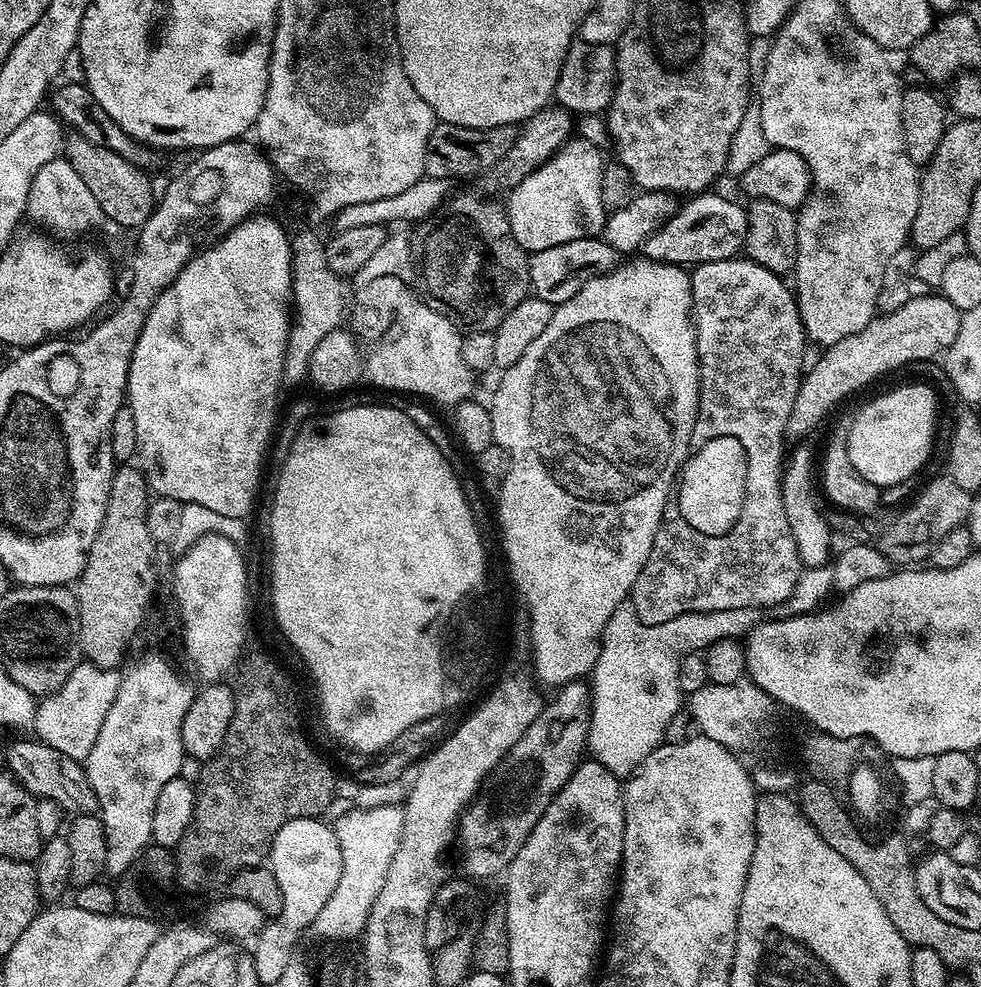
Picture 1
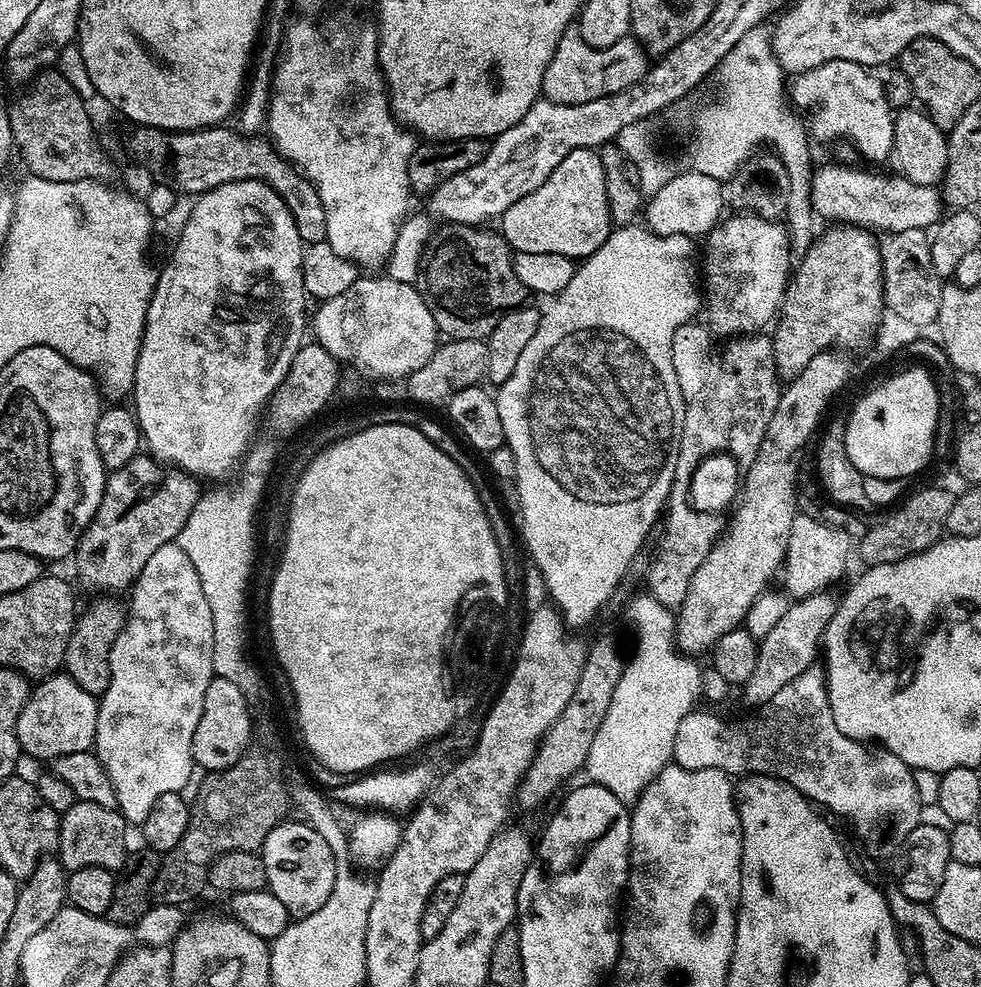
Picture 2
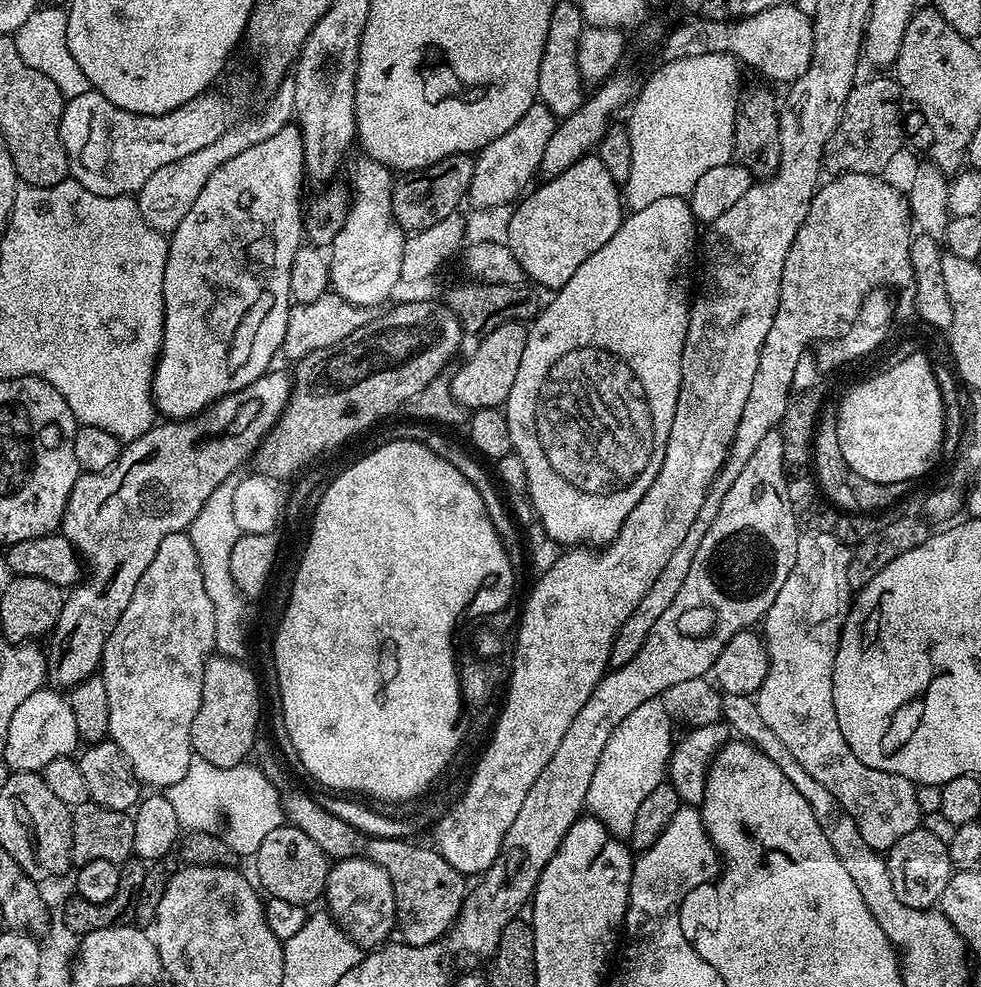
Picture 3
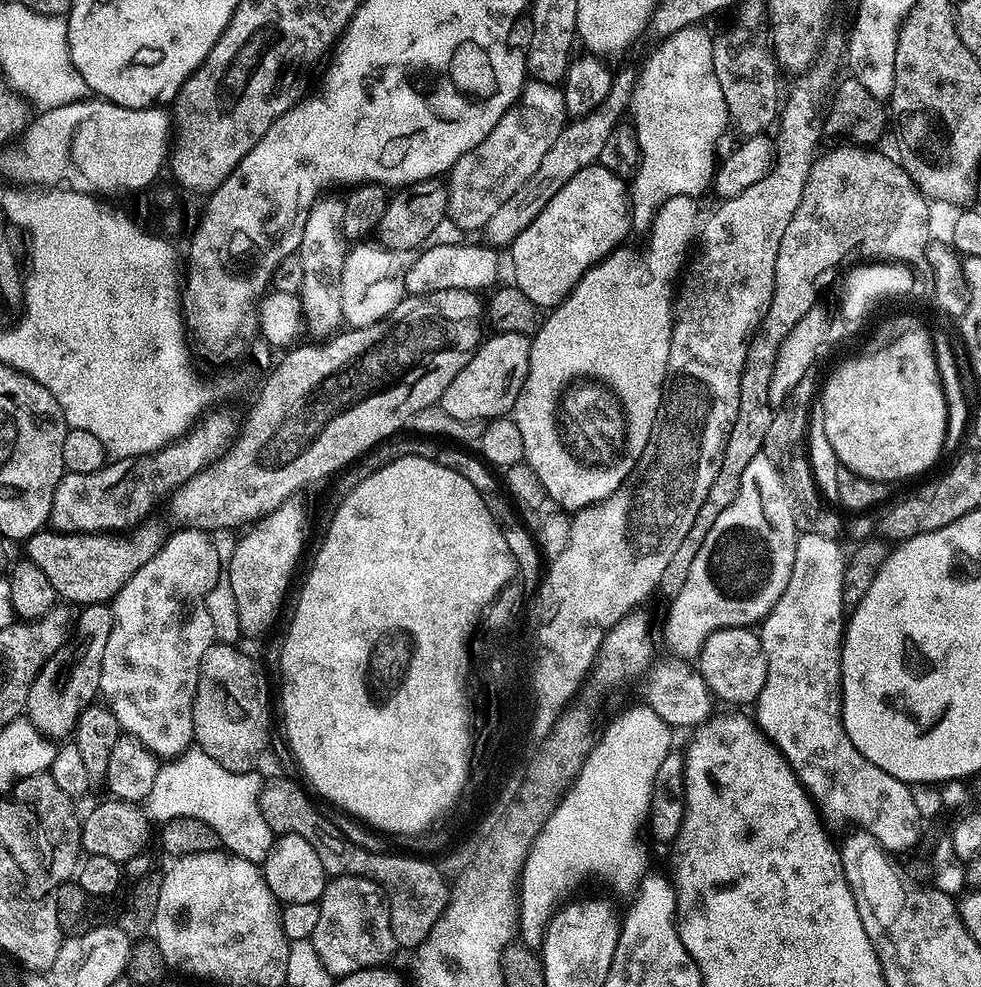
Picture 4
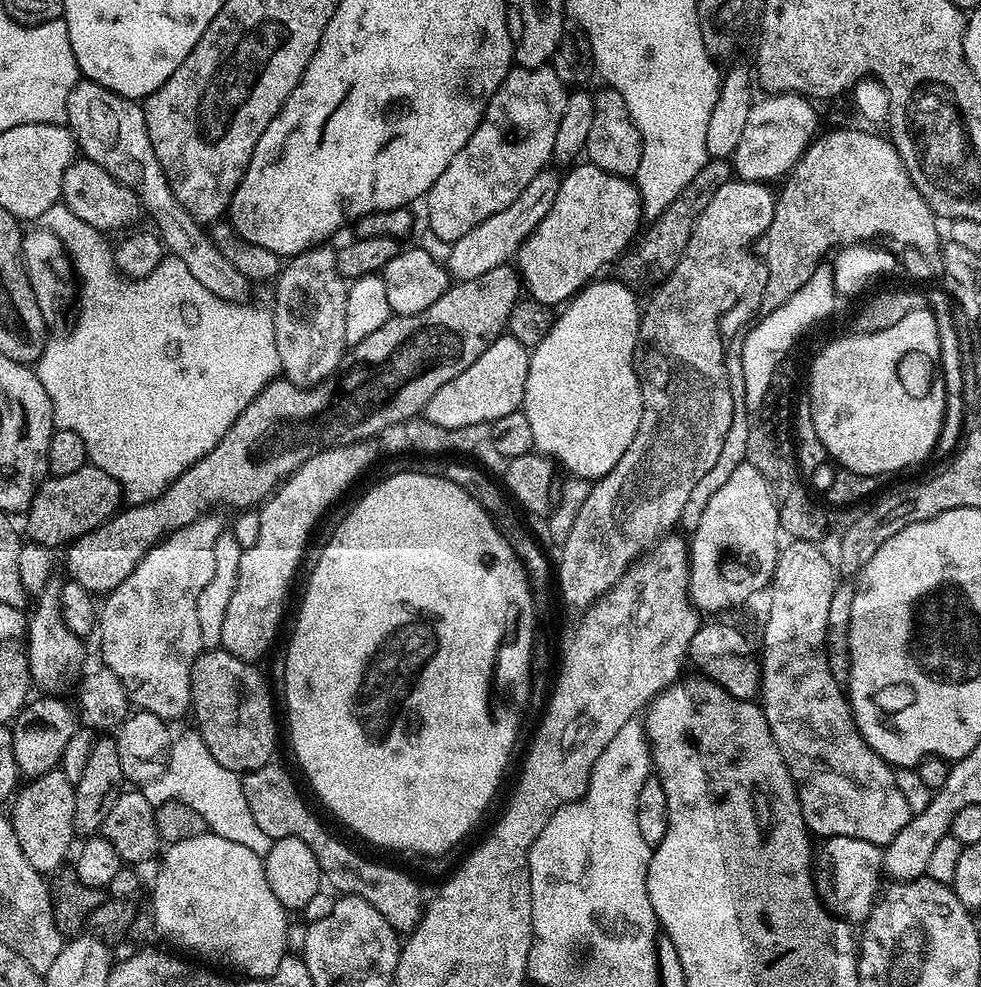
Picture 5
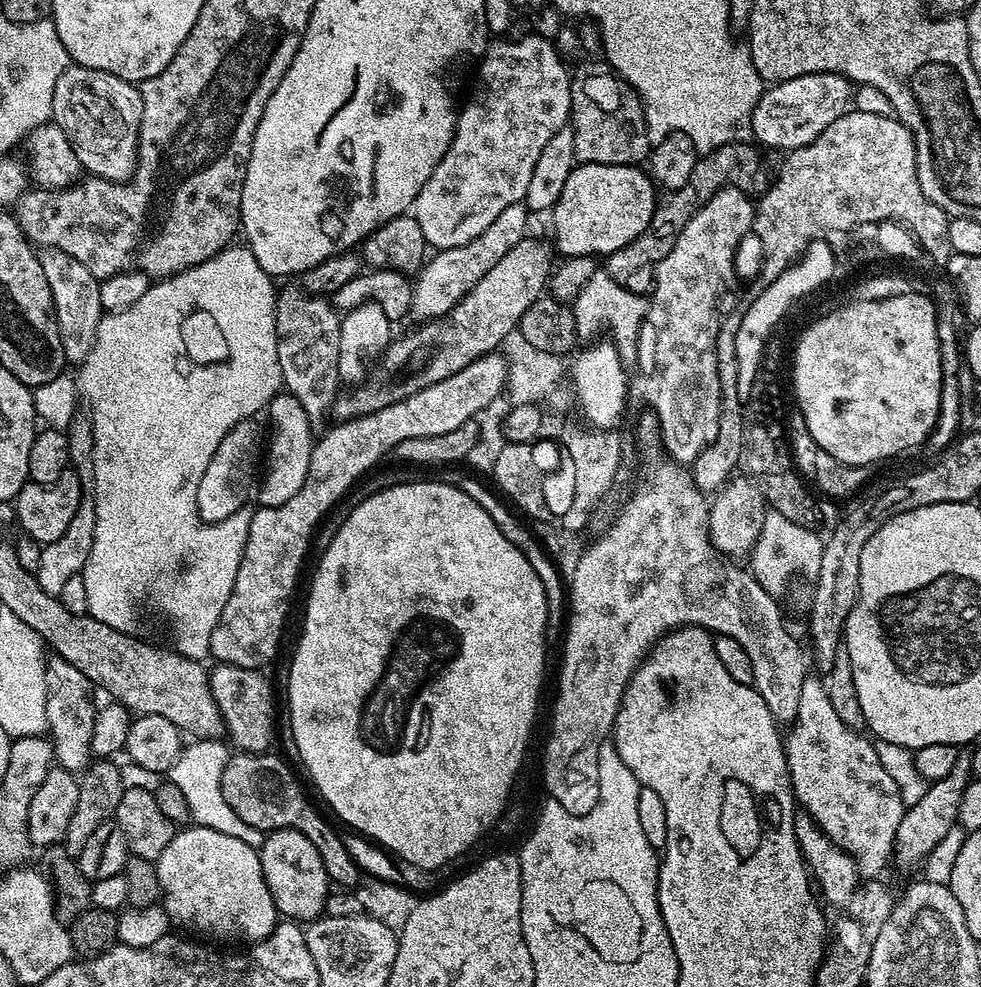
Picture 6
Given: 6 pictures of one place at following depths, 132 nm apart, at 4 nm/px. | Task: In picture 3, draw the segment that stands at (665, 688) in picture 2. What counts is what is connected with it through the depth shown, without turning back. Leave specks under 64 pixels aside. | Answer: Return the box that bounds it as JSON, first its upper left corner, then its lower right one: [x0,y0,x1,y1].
[586,699,674,838]

